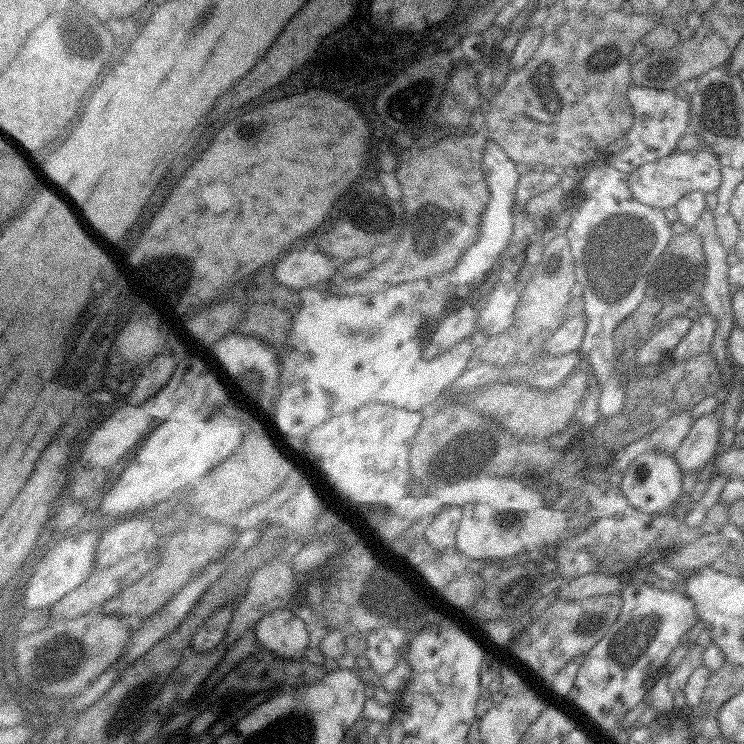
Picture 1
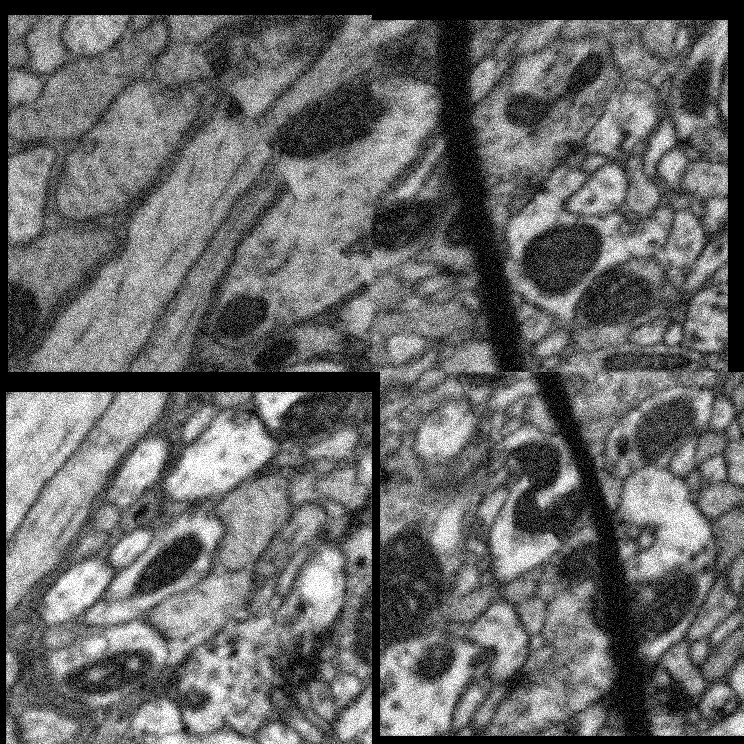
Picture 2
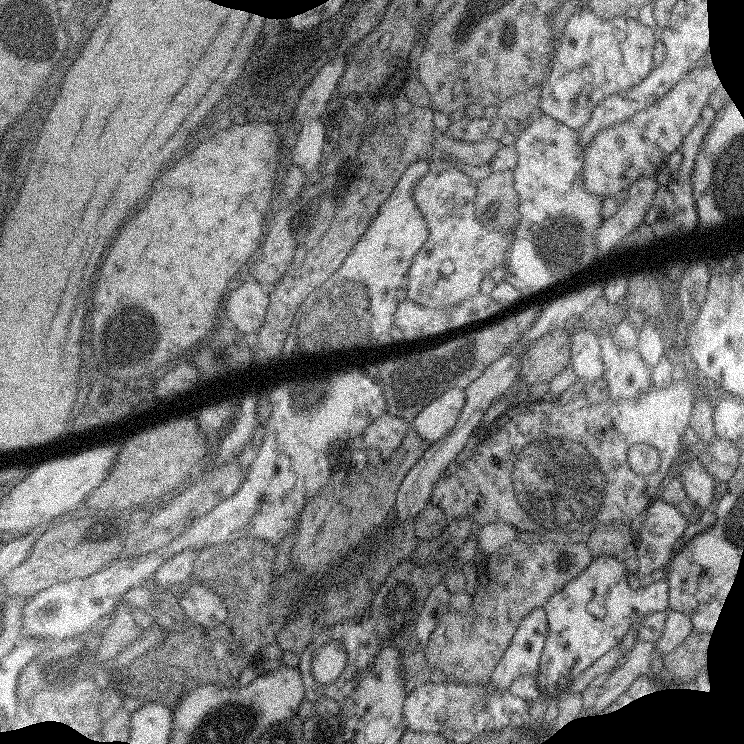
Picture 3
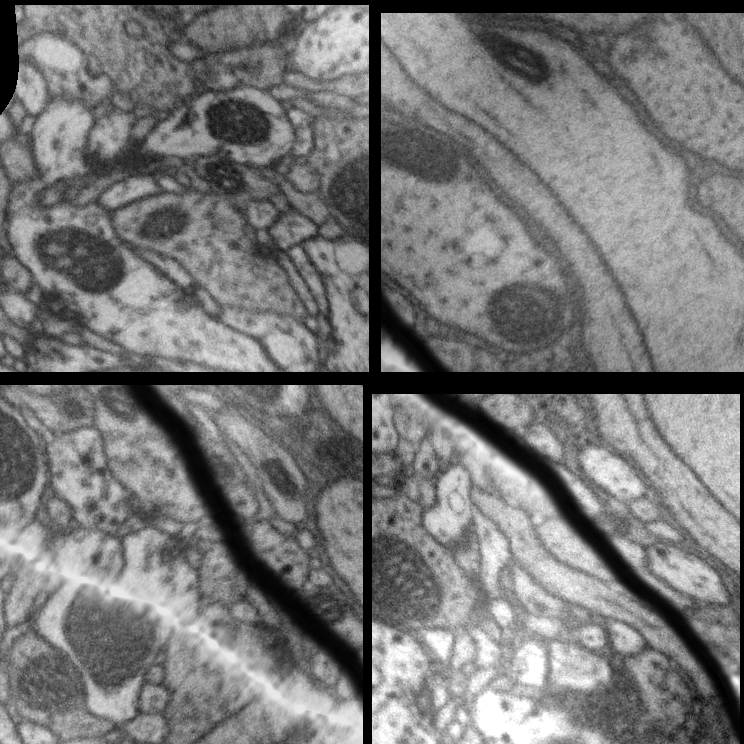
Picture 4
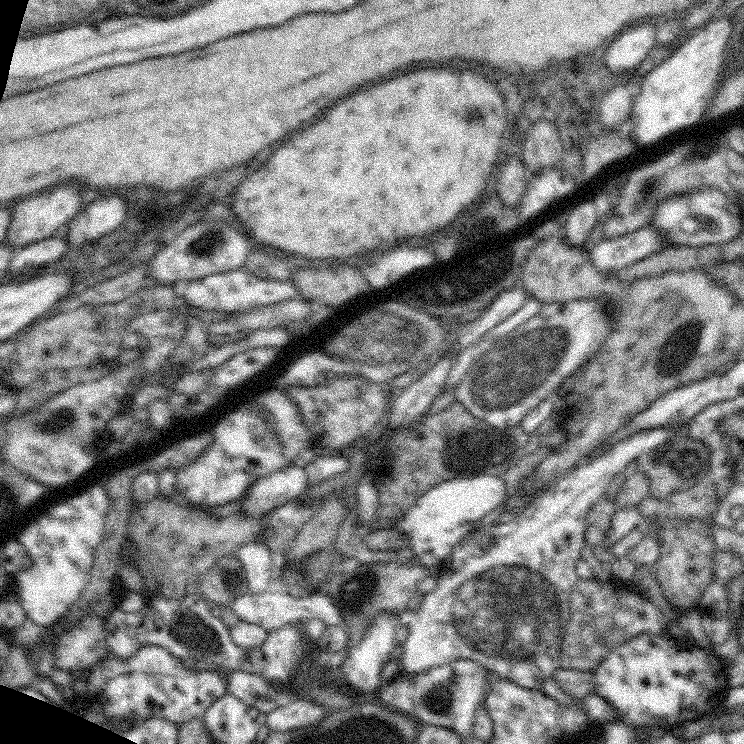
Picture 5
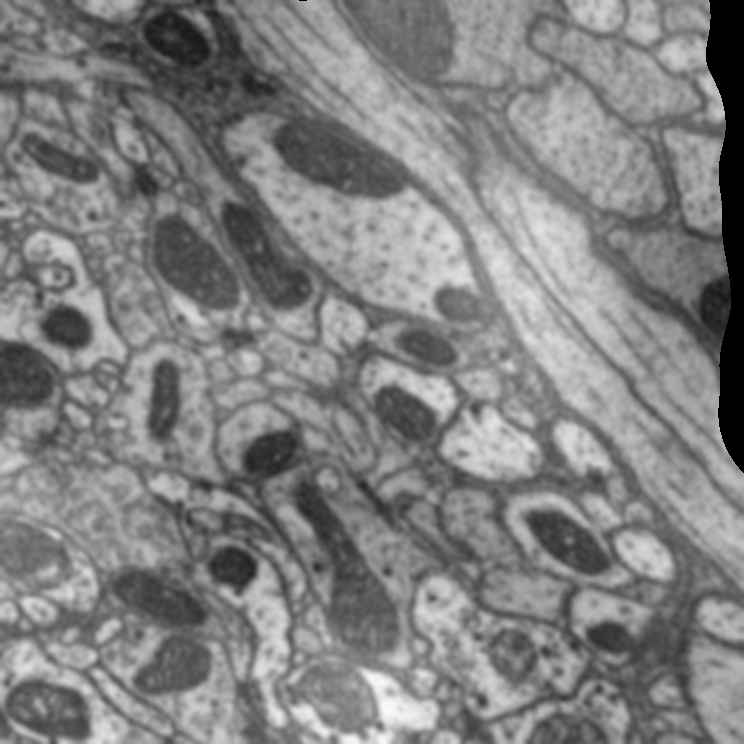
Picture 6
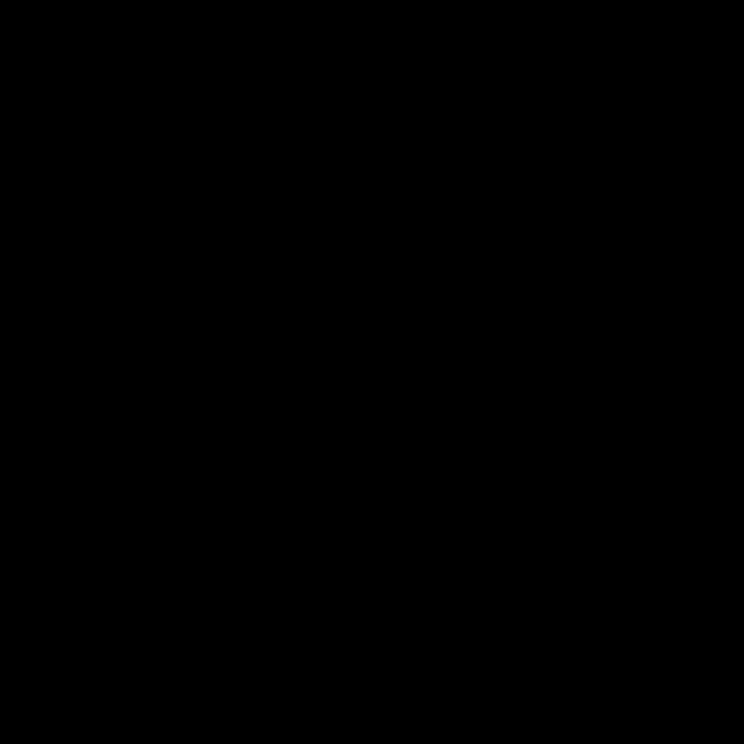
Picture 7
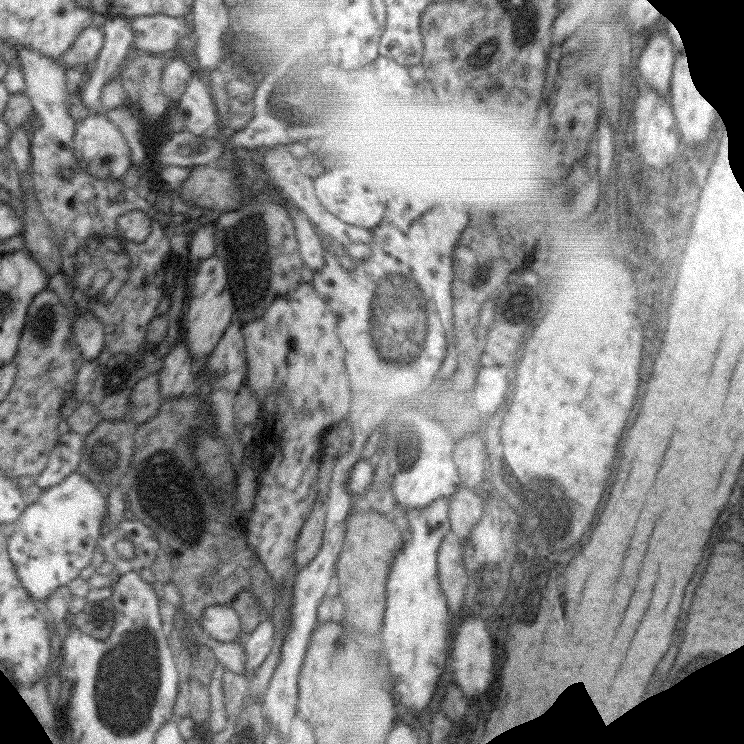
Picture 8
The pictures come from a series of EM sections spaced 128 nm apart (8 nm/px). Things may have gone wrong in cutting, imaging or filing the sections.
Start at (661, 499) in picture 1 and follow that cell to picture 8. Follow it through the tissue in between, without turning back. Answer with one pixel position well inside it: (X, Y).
(100, 149)

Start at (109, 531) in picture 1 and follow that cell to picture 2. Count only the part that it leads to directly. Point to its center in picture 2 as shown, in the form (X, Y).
(134, 546)

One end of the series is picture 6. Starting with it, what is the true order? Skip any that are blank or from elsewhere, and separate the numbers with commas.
6, 2, 4, 1, 8, 3, 5

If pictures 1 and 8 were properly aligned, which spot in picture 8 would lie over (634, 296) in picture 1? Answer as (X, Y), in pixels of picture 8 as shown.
(260, 99)

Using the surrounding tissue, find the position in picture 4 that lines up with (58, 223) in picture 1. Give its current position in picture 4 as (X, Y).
(691, 242)

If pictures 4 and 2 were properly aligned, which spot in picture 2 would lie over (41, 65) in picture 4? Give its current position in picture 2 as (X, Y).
(684, 411)

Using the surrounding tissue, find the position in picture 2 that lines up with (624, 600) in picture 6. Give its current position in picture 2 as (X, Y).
(117, 629)

